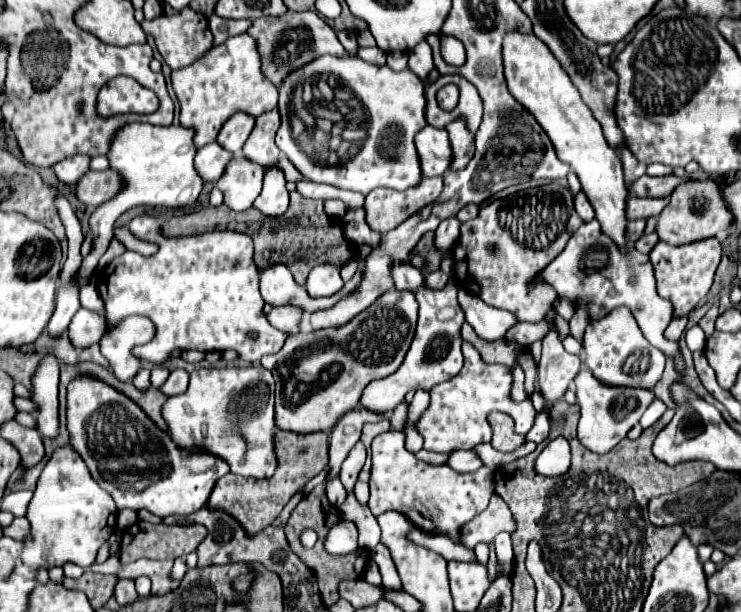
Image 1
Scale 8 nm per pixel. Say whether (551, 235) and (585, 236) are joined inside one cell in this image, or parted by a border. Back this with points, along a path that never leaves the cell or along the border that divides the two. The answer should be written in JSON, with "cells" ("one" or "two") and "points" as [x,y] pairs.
{"cells":"two","points":[[528,285],[530,279],[533,279],[539,272],[544,271],[564,251],[574,231],[577,231],[584,222]]}

